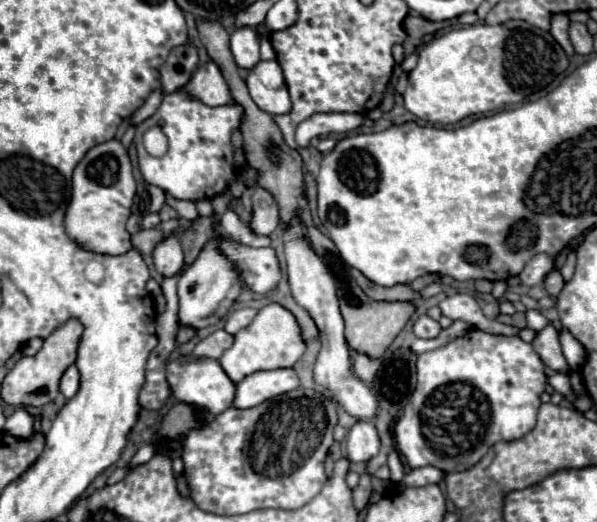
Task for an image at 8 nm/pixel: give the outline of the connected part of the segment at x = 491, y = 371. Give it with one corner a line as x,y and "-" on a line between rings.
469,329
467,335
417,357
417,387
393,425
397,451
411,469
433,465
443,473
467,471
475,467
495,443
517,441
535,427
541,405
539,395
545,391
545,383
545,367
531,343
525,343
519,337

